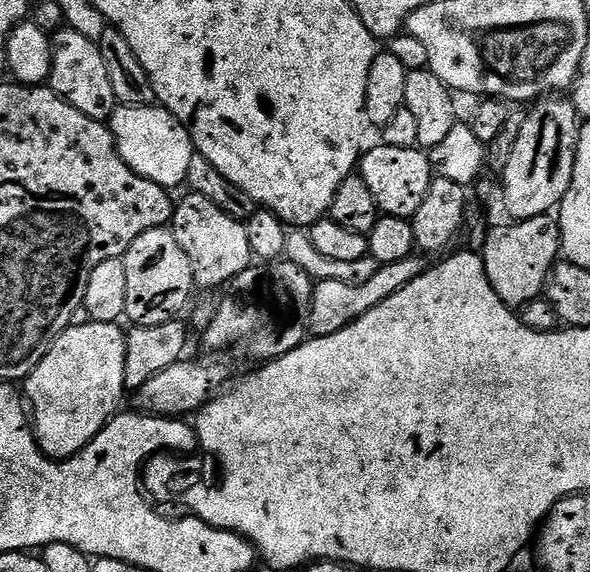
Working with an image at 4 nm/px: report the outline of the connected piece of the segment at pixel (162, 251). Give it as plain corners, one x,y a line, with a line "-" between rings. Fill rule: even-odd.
163,227
144,231
140,239
128,247
124,263
124,272
128,279
128,299
126,300
125,320
131,326
159,325
175,320
178,313
190,301
190,292
195,292
192,263
188,263
188,255
176,243
173,232

